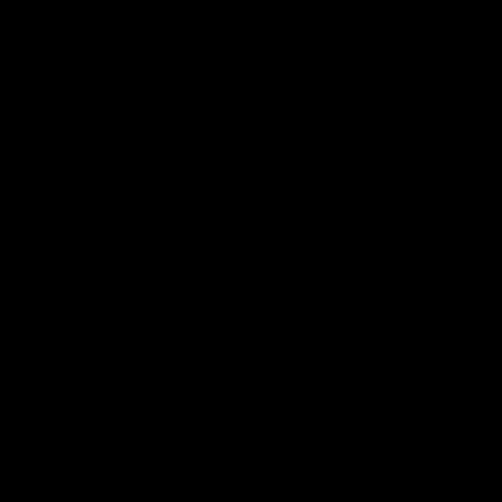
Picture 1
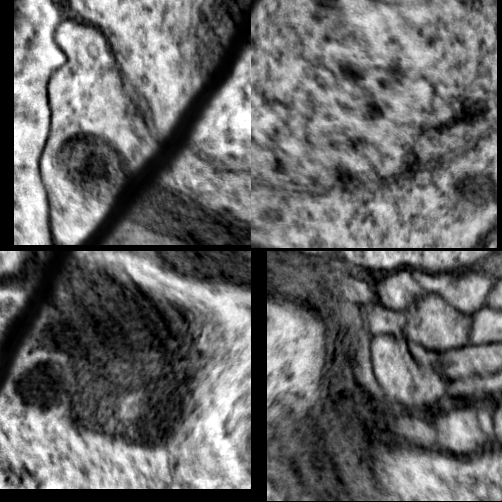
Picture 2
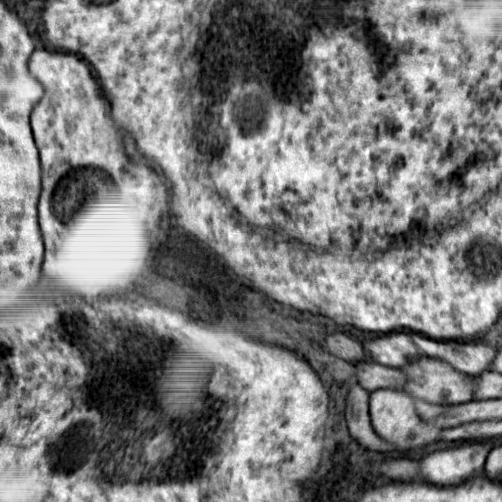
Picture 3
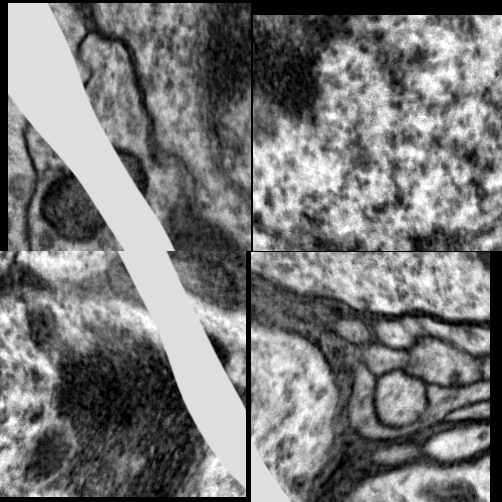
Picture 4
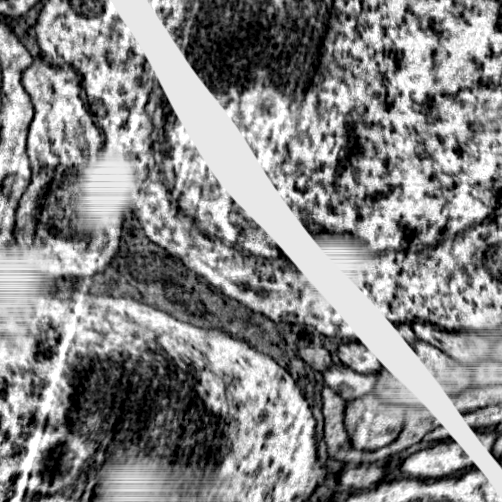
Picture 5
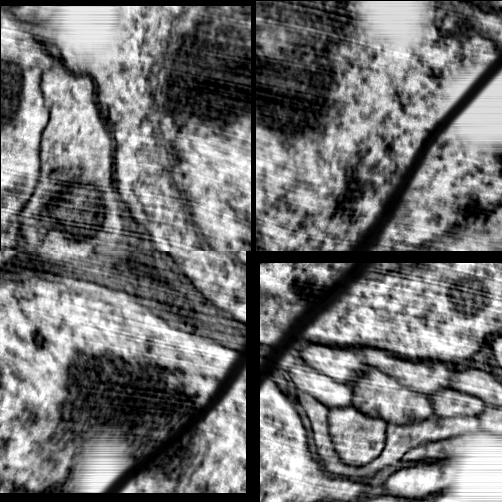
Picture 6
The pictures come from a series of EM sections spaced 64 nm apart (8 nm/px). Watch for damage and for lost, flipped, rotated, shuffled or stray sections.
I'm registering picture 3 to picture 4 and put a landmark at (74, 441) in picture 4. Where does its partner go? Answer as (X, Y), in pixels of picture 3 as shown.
(104, 433)

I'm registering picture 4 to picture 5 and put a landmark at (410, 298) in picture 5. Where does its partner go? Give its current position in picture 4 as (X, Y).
(411, 292)

